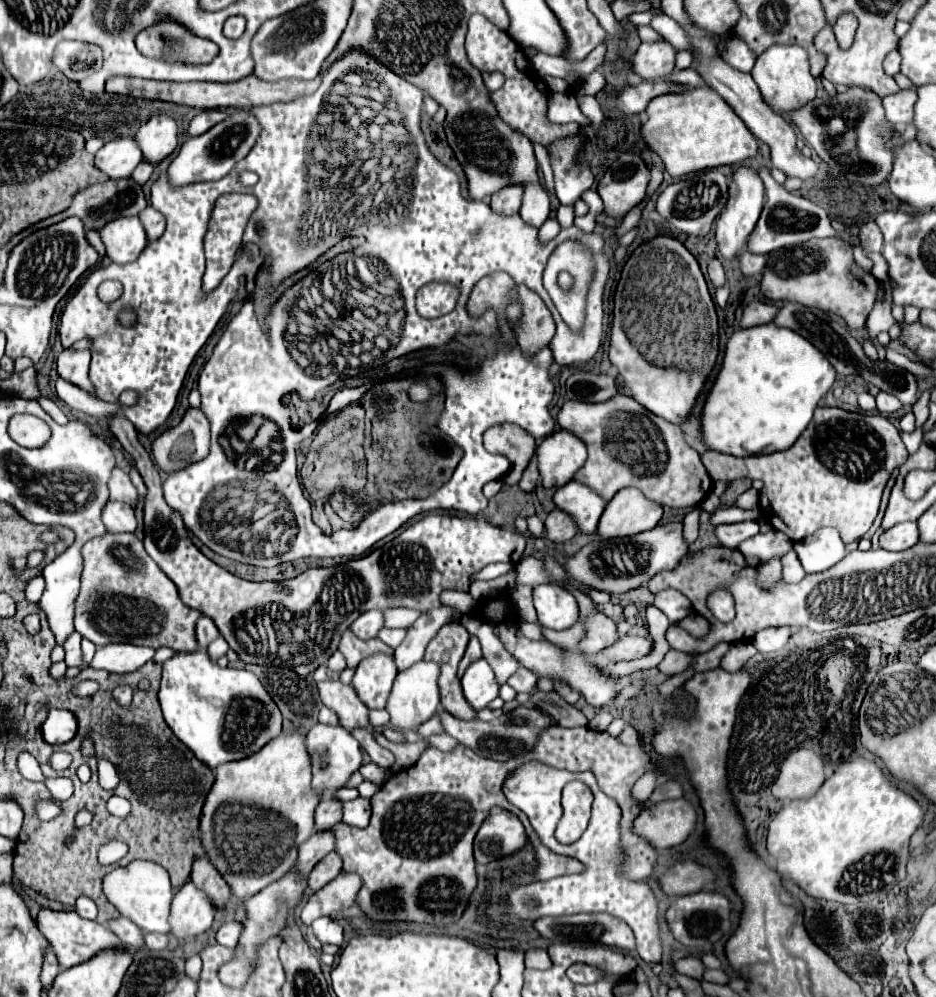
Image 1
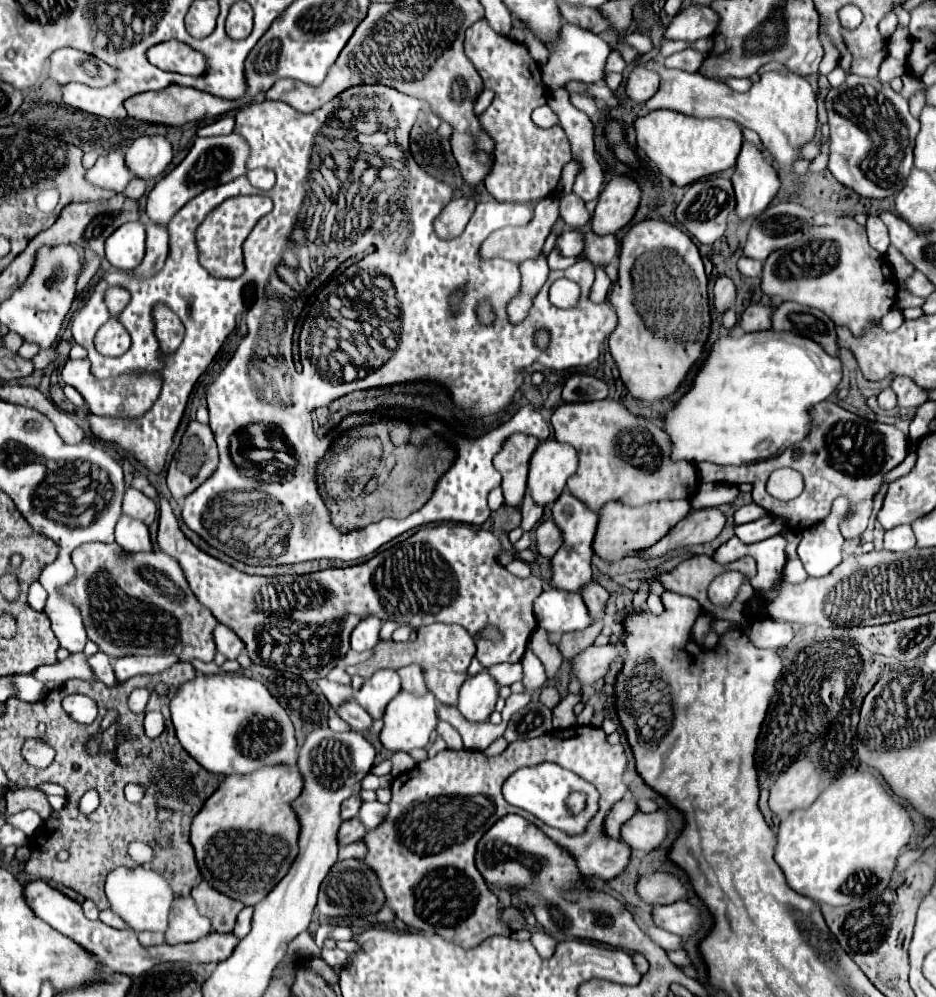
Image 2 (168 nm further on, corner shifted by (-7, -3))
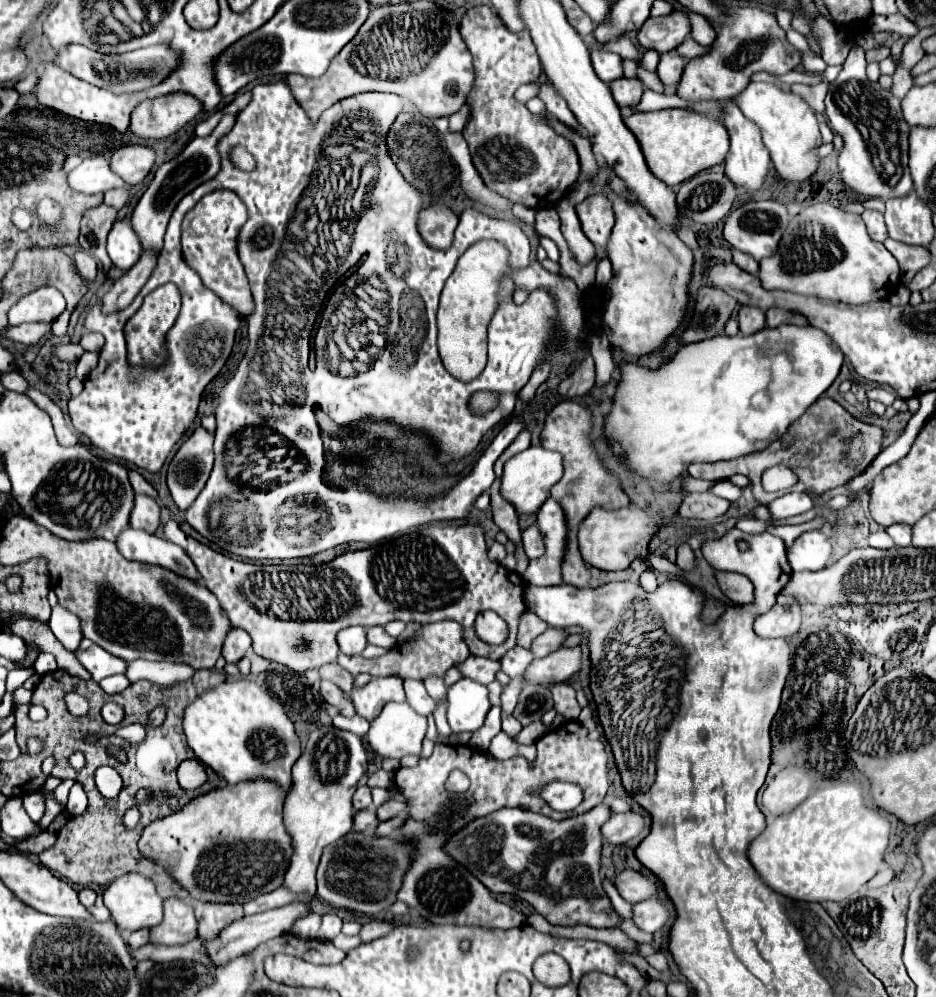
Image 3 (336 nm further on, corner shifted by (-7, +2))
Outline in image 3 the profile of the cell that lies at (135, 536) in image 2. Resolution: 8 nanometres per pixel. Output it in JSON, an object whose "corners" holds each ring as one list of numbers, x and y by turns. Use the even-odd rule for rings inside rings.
{"corners":[[127,526,117,540,117,548,127,560,157,564,157,566,169,568,171,572,181,574,193,582,199,582,199,584,203,582,201,574,197,572,193,560,185,554,185,550,165,538,159,538,149,532]]}

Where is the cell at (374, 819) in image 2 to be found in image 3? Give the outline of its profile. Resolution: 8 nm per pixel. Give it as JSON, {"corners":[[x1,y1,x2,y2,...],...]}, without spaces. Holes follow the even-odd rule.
{"corners":[[389,800,389,802,385,802,381,808,377,808,377,818,379,818,379,820,389,820,389,818,393,818,393,816,401,814,405,808,407,808,407,804,405,804,405,802]]}

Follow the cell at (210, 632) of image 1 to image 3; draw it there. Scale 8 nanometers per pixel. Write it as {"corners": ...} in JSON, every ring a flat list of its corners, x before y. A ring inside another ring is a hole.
{"corners":[[231,628,223,644,223,658,227,662,239,662,247,654,249,648,251,648,251,636,247,636,239,628]]}

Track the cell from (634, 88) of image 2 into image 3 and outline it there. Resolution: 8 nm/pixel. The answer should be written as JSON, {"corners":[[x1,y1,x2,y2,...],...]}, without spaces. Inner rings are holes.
{"corners":[[619,78,609,84,609,90,613,92,613,100,617,100,617,106,623,110,623,108,631,108,639,104,643,94,643,84,639,80]]}

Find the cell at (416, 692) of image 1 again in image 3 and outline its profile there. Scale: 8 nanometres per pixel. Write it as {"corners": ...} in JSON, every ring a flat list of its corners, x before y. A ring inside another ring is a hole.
{"corners":[[391,702,371,722,367,740,369,740,371,748,373,748,373,752,377,752,381,758,401,760,407,754,415,754,415,756,421,754,421,742,425,738,425,732,427,732,427,718,425,716,419,716,407,702,403,702,403,704]]}

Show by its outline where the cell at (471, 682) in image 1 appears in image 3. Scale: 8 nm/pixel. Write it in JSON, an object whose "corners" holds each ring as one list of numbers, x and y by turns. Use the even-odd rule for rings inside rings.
{"corners":[[469,678,455,682,447,690,447,722,455,734,475,732,483,726,485,714,491,708,487,694,483,684]]}

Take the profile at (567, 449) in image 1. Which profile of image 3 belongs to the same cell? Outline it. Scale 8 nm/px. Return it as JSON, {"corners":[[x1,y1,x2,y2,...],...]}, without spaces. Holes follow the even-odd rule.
{"corners":[[529,446,521,454,513,456,503,468,503,482,501,482,501,496,507,500,517,514,535,514,541,504,549,498,549,490,555,482,563,476,563,458,557,452,545,450,541,446]]}

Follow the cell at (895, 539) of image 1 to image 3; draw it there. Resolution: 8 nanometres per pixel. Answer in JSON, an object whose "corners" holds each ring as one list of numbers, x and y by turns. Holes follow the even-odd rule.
{"corners":[[891,524,887,532,895,540,897,546,911,546,911,526,909,524]]}

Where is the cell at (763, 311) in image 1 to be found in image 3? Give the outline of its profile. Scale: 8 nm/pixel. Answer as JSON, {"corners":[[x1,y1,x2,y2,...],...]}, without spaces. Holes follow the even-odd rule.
{"corners":[[741,306,739,308,739,330,741,334,749,336,753,332,759,332,765,328,765,312,759,308,751,308,751,306]]}

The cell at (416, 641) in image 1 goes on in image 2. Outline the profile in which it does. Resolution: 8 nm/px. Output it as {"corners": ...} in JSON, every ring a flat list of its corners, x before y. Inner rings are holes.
{"corners":[[407,665,403,669,397,671,399,677,401,677,401,685,405,691,411,691,411,693,425,693,425,681,423,681,423,673,421,673,421,667,419,665]]}

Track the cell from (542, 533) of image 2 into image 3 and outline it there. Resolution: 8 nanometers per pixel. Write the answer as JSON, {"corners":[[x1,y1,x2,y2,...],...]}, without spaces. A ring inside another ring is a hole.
{"corners":[[533,524,527,530,523,530,523,548,529,558,539,558,545,552,543,538,539,534,539,528]]}

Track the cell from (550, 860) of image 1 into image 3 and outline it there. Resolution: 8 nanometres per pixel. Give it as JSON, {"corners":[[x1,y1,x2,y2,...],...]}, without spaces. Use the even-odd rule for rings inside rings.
{"corners":[[574,720,552,729,537,740,537,758,531,766,523,756,501,762,487,760,479,750,471,746,437,744,433,754,429,758,419,758,419,764,415,768,399,768,395,772,395,784,399,792,409,800,409,812,413,820,407,820,401,830,405,836,413,836,417,840,417,852,411,870,405,874,397,898,433,924,477,924,487,928,521,926,525,922,525,916,515,912,507,904,497,902,489,894,489,890,483,888,483,884,475,876,471,876,471,872,467,872,461,864,447,856,441,846,453,834,453,830,463,828,473,818,491,814,505,806,541,812,553,820,563,820,567,816,577,816,591,810,593,806,603,802,609,790,609,758,609,744,605,740,589,740,587,730],[457,768,471,780,469,790,463,794,451,794,445,790,449,772],[549,780,565,780,581,786,581,790,585,792,585,800,573,812,553,812,553,808,549,808,545,800,541,800,541,796,533,796,533,788,541,788,541,784,549,784]]}

